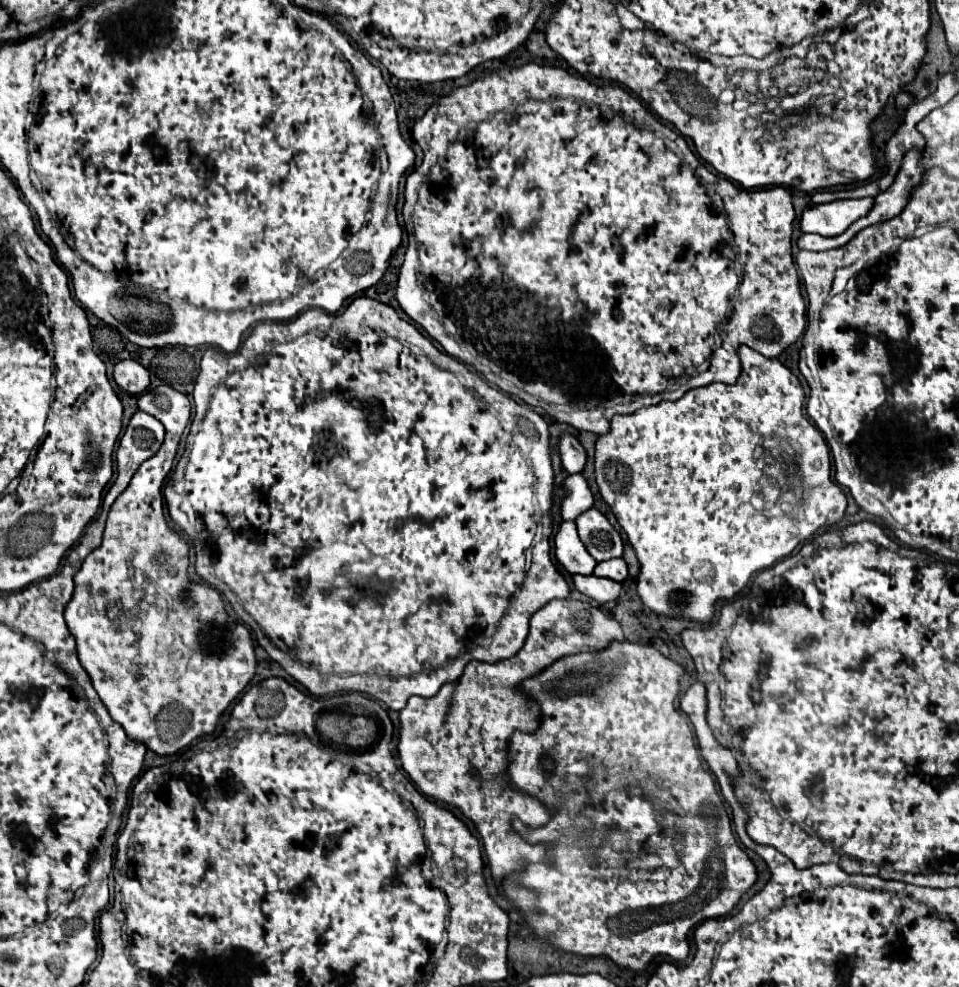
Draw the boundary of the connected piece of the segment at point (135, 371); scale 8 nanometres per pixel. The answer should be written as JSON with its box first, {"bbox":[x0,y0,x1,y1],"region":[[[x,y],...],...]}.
{"bbox":[114,360,150,394],"region":[[[120,360],[114,366],[114,382],[128,394],[142,394],[150,384],[150,374],[136,360]]]}

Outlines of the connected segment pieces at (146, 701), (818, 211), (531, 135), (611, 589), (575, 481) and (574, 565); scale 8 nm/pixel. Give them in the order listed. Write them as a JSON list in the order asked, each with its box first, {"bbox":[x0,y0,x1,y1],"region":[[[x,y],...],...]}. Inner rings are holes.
[{"bbox":[64,384,256,754],"region":[[[160,384],[138,398],[138,408],[164,424],[164,444],[154,458],[140,466],[136,478],[132,478],[132,486],[112,504],[104,540],[100,548],[88,554],[74,576],[76,590],[64,616],[78,644],[78,658],[90,674],[110,716],[122,724],[130,738],[144,742],[156,754],[174,754],[192,740],[216,730],[220,714],[256,674],[256,656],[248,628],[230,620],[218,590],[206,584],[188,582],[188,544],[178,532],[170,530],[164,516],[164,484],[172,470],[182,432],[190,420],[190,400],[172,386]],[[144,628],[166,628],[166,632],[162,636],[152,636],[146,634]],[[208,636],[214,638],[214,646],[224,648],[214,648],[214,654],[204,654],[206,640],[210,640]]]},{"bbox":[800,198,872,236],"region":[[[872,198],[834,200],[828,204],[808,204],[800,218],[800,230],[822,234],[822,236],[838,236],[852,222],[868,214],[870,208],[872,208]]]},{"bbox":[396,64,806,434],"region":[[[526,64],[526,66],[522,66],[522,68],[502,68],[502,70],[498,70],[498,72],[494,72],[494,74],[492,74],[492,76],[488,76],[488,78],[482,78],[482,80],[476,80],[476,82],[474,82],[474,84],[470,84],[470,86],[464,86],[464,88],[458,88],[458,90],[454,90],[454,92],[452,92],[452,94],[448,94],[448,96],[444,96],[444,98],[440,98],[440,100],[438,100],[438,102],[436,102],[436,104],[434,104],[434,106],[432,106],[432,108],[430,108],[430,110],[428,110],[428,112],[426,112],[426,114],[424,114],[424,116],[422,116],[422,118],[420,118],[420,120],[418,120],[418,122],[416,122],[416,124],[414,124],[414,128],[412,128],[412,129],[411,129],[411,133],[412,133],[412,136],[413,136],[413,140],[414,140],[414,141],[415,141],[415,142],[416,142],[416,143],[417,143],[417,144],[418,144],[418,145],[419,145],[419,146],[420,146],[420,147],[421,147],[421,148],[422,148],[422,150],[423,150],[423,153],[424,153],[424,159],[423,159],[423,162],[422,162],[422,164],[421,164],[421,166],[420,166],[420,167],[418,167],[418,170],[416,170],[416,178],[420,178],[420,182],[424,182],[424,178],[426,178],[426,176],[428,176],[428,170],[430,170],[430,168],[432,168],[432,170],[430,170],[430,180],[426,180],[426,182],[424,182],[424,184],[422,184],[422,188],[420,188],[420,192],[418,192],[418,194],[420,194],[420,198],[418,198],[418,204],[416,204],[416,208],[414,208],[414,214],[412,214],[412,218],[414,218],[414,234],[416,234],[416,238],[412,238],[412,234],[410,234],[410,244],[408,244],[408,250],[406,250],[406,260],[404,260],[404,264],[402,264],[402,268],[400,268],[400,276],[398,276],[398,286],[396,286],[396,300],[398,300],[398,302],[400,302],[400,306],[402,306],[402,310],[404,310],[404,312],[406,312],[406,314],[408,314],[408,316],[410,316],[410,318],[412,318],[412,320],[414,320],[414,322],[418,322],[418,324],[420,324],[420,326],[422,326],[422,328],[424,328],[424,330],[426,330],[426,332],[428,332],[428,334],[430,334],[430,336],[432,336],[432,340],[436,340],[436,342],[438,342],[438,344],[440,344],[440,346],[442,346],[442,348],[444,348],[444,350],[446,350],[446,352],[448,352],[448,354],[450,354],[450,356],[454,356],[454,358],[458,358],[458,360],[462,360],[462,362],[466,362],[466,364],[468,364],[468,366],[472,366],[472,368],[476,368],[476,366],[480,366],[480,368],[478,368],[478,372],[480,372],[480,374],[482,374],[482,376],[490,376],[490,374],[500,374],[500,376],[498,376],[498,378],[486,378],[486,380],[490,380],[490,382],[496,382],[496,380],[500,380],[500,384],[498,384],[498,388],[500,388],[500,390],[504,390],[504,392],[508,392],[508,394],[510,394],[510,396],[514,396],[514,398],[520,398],[520,400],[524,400],[524,402],[526,402],[526,404],[532,404],[532,406],[534,406],[534,404],[538,404],[538,400],[534,400],[534,398],[532,398],[532,396],[528,396],[528,394],[526,394],[526,392],[524,392],[524,390],[520,390],[520,394],[516,394],[516,386],[512,386],[512,384],[508,384],[508,382],[518,382],[518,384],[520,384],[520,382],[522,382],[522,384],[526,384],[526,382],[544,382],[544,384],[548,384],[548,386],[552,386],[552,388],[560,388],[560,390],[564,390],[564,394],[566,394],[566,396],[568,396],[568,398],[570,398],[570,400],[580,400],[580,402],[578,402],[578,404],[580,404],[580,406],[584,406],[584,418],[558,418],[558,420],[560,420],[560,422],[566,422],[566,424],[572,424],[572,426],[574,426],[574,428],[578,428],[578,430],[586,430],[586,432],[594,432],[594,434],[606,434],[606,432],[608,432],[608,428],[610,428],[610,426],[608,426],[608,422],[610,422],[610,416],[614,416],[614,414],[632,414],[632,412],[636,412],[636,410],[640,410],[640,408],[644,408],[644,406],[652,406],[652,404],[658,404],[658,402],[662,402],[662,400],[678,400],[678,398],[680,398],[680,396],[682,396],[682,394],[684,394],[684,392],[686,392],[686,390],[690,390],[690,388],[696,388],[696,386],[706,386],[706,384],[712,384],[712,382],[724,382],[724,384],[734,384],[734,382],[736,382],[736,378],[738,378],[738,374],[740,374],[740,360],[738,360],[738,354],[736,354],[736,350],[738,350],[738,346],[740,346],[740,344],[746,344],[746,346],[750,346],[750,348],[752,348],[752,350],[756,350],[756,352],[760,352],[760,354],[762,354],[762,356],[768,356],[768,358],[776,358],[776,356],[778,356],[778,354],[780,354],[780,352],[782,352],[782,350],[784,350],[784,348],[786,348],[786,346],[790,346],[790,344],[794,344],[794,342],[796,342],[796,340],[798,340],[798,338],[800,338],[800,336],[802,336],[802,332],[804,332],[804,326],[806,326],[806,304],[804,304],[804,300],[802,300],[802,296],[800,296],[800,286],[798,286],[798,274],[796,274],[796,266],[794,266],[794,260],[792,260],[792,242],[790,242],[790,236],[792,236],[792,222],[794,222],[794,208],[792,208],[792,200],[790,200],[790,192],[789,192],[789,191],[788,191],[788,190],[787,190],[787,189],[785,189],[785,188],[783,188],[783,187],[780,187],[780,186],[774,186],[774,187],[773,187],[773,188],[766,188],[766,190],[754,190],[754,192],[750,192],[750,190],[740,190],[740,188],[736,188],[736,186],[734,186],[734,184],[732,184],[732,182],[730,182],[730,180],[726,180],[726,178],[720,178],[720,176],[716,176],[716,174],[712,174],[712,172],[710,172],[710,170],[708,170],[708,168],[706,168],[706,166],[704,166],[704,164],[702,164],[702,162],[700,162],[700,160],[696,160],[696,156],[694,156],[694,152],[692,152],[692,150],[690,150],[690,148],[688,148],[688,144],[686,144],[686,140],[684,140],[684,138],[682,138],[682,136],[680,136],[680,134],[678,134],[678,132],[674,132],[674,130],[670,130],[670,128],[666,128],[666,126],[664,126],[664,124],[662,124],[662,122],[658,122],[658,120],[656,120],[656,118],[654,118],[654,116],[652,116],[652,114],[650,114],[650,112],[648,112],[648,110],[646,110],[646,108],[644,108],[644,106],[642,106],[642,104],[640,104],[640,100],[638,100],[638,98],[634,98],[634,96],[632,96],[632,94],[628,94],[628,92],[624,92],[624,90],[622,90],[622,88],[618,88],[618,86],[614,86],[614,84],[608,84],[608,86],[596,86],[596,84],[590,84],[590,82],[588,82],[588,80],[584,80],[584,78],[578,78],[578,76],[572,76],[572,74],[568,74],[568,72],[566,72],[566,70],[560,70],[560,68],[550,68],[550,66],[538,66],[538,64]],[[552,218],[554,218],[554,226],[560,226],[560,230],[558,230],[558,232],[554,232],[554,226],[544,226],[544,248],[536,248],[536,222],[544,222],[544,224],[546,224],[546,222],[550,222],[550,220],[552,220]],[[416,240],[418,240],[418,260],[420,260],[420,268],[418,268],[418,270],[420,270],[420,274],[416,274]],[[520,246],[522,246],[522,248],[536,248],[536,254],[520,254]],[[430,278],[434,278],[434,292],[436,292],[436,296],[438,296],[438,300],[440,300],[440,304],[442,304],[442,310],[440,310],[440,312],[442,312],[442,314],[438,314],[438,312],[434,312],[434,310],[432,310],[432,308],[430,308],[430,304],[428,304],[428,302],[426,302],[426,300],[424,300],[424,292],[426,292],[426,288],[424,288],[424,280],[430,280]],[[432,312],[434,312],[434,314],[436,314],[436,316],[438,316],[438,318],[440,318],[440,320],[442,320],[442,322],[444,322],[444,324],[432,324]]]},{"bbox":[574,576,620,604],"region":[[[574,576],[574,586],[584,596],[596,600],[598,604],[610,602],[620,594],[620,584],[612,582],[610,578],[598,578],[598,576]]]},{"bbox":[560,474,594,520],"region":[[[570,474],[562,482],[564,498],[560,502],[560,514],[564,520],[574,520],[578,514],[588,510],[594,504],[594,496],[582,474]]]},{"bbox":[554,522,596,574],"region":[[[560,522],[554,536],[554,556],[570,574],[592,574],[596,566],[594,558],[580,542],[574,522]]]}]

